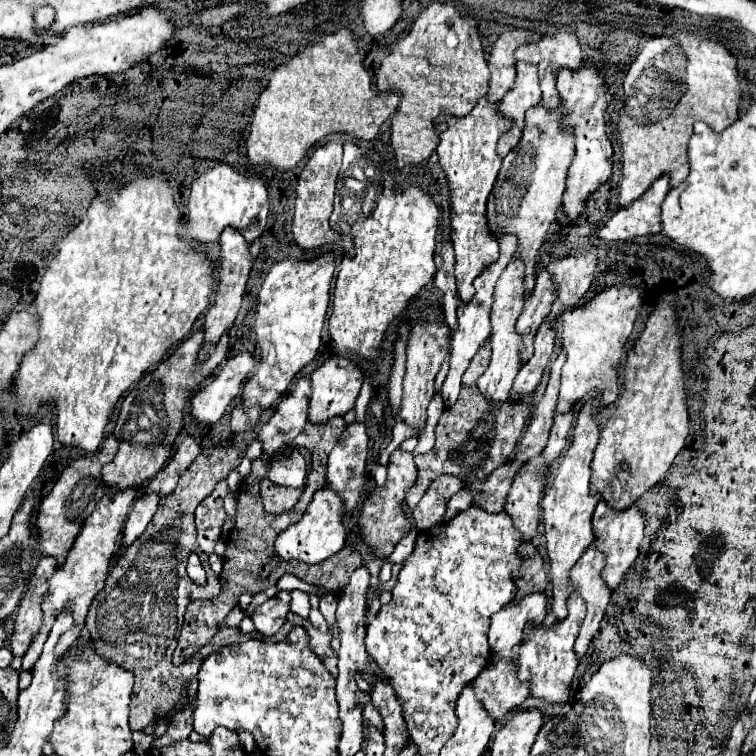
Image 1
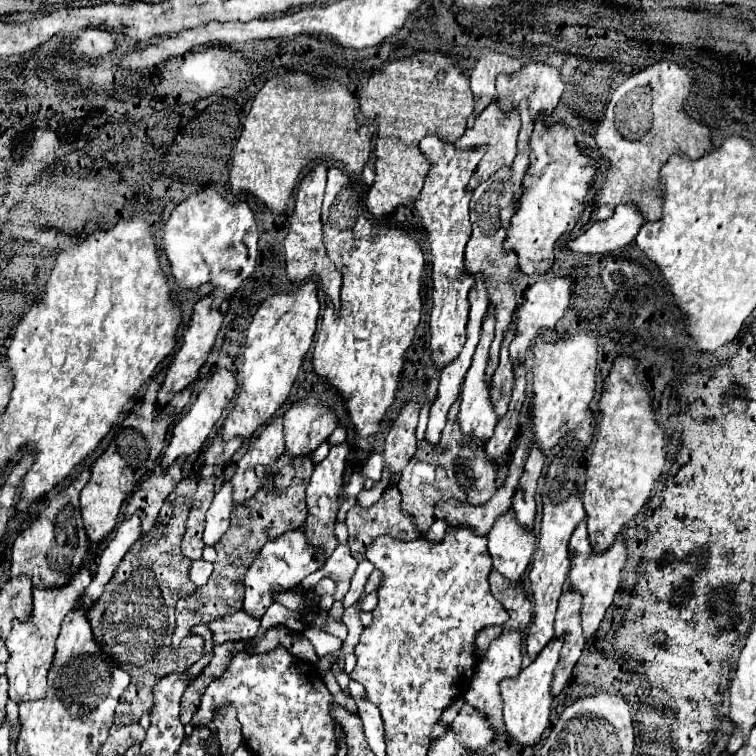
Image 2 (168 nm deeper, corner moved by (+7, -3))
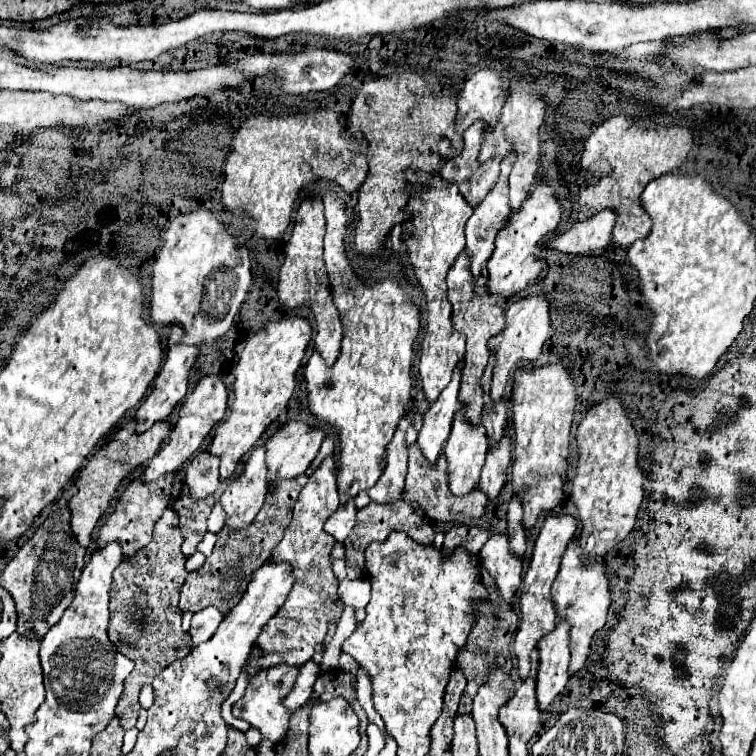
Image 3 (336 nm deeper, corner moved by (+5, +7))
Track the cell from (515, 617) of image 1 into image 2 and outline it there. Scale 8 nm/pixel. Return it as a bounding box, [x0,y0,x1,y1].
[465,631,521,739]

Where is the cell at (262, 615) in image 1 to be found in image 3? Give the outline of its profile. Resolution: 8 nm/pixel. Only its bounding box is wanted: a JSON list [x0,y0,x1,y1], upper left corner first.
[191,607,225,647]

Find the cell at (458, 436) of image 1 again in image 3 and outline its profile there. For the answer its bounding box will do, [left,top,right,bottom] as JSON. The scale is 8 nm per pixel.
[401,443,489,525]

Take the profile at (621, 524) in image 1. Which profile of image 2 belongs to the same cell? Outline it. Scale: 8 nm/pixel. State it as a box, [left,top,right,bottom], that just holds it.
[567,521,627,639]

